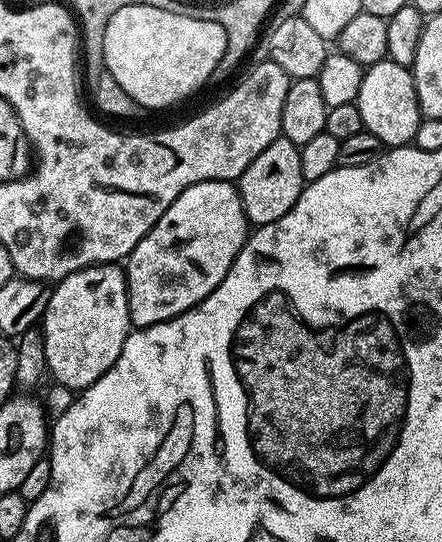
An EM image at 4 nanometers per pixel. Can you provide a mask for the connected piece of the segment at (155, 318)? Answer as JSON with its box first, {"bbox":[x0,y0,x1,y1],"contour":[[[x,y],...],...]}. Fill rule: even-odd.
{"bbox":[126,181,249,326],"contour":[[[206,181],[181,191],[165,215],[157,219],[153,228],[137,243],[130,257],[126,258],[127,302],[132,326],[156,325],[171,317],[179,317],[185,310],[206,299],[221,283],[221,279],[225,279],[233,259],[237,259],[248,236],[249,222],[238,188],[232,182]]]}

